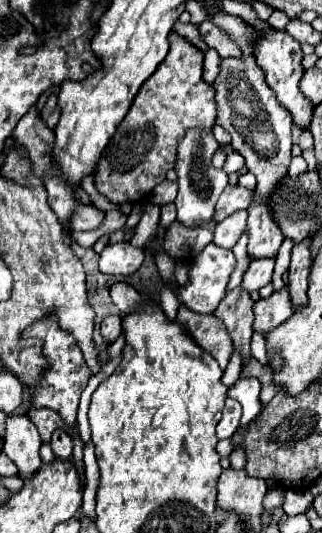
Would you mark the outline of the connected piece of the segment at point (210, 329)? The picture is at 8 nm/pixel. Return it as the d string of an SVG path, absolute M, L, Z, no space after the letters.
M179 308L177 322L189 330L197 344L201 344L201 348L207 350L221 368L229 364L229 358L233 354L233 340L229 338L223 320L217 316L201 316L197 312L189 312L189 308Z

